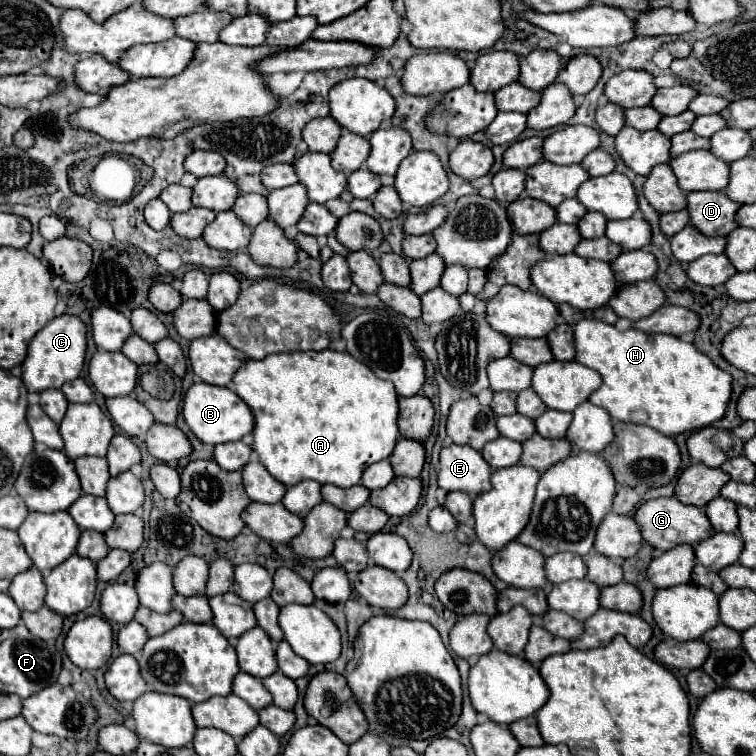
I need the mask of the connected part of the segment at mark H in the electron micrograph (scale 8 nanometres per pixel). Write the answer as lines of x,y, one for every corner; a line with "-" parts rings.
581,319
571,327
575,337
575,361
595,369
603,379
601,387
591,393
589,401
603,407
615,421
643,423
667,437
675,437
683,431
709,427
725,415
731,397
731,375
715,367
693,343
679,341
673,335
647,335
637,329
619,331
597,319

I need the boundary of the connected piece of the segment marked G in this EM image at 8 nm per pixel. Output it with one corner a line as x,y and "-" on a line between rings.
669,497
669,499
651,499
651,501
645,501
637,513
635,513
635,521
641,529
641,535
643,535
643,541
649,543
653,549
659,549
659,551
669,551
673,549
675,545
697,545
699,541
703,539
709,539
715,531
705,515
703,509
699,507
693,507
693,505
683,505
681,501

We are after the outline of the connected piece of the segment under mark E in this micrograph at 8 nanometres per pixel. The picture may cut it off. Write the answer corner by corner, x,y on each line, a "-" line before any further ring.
461,445
443,447
439,453
437,483
445,491
463,491
479,495
491,489
491,467
479,451

